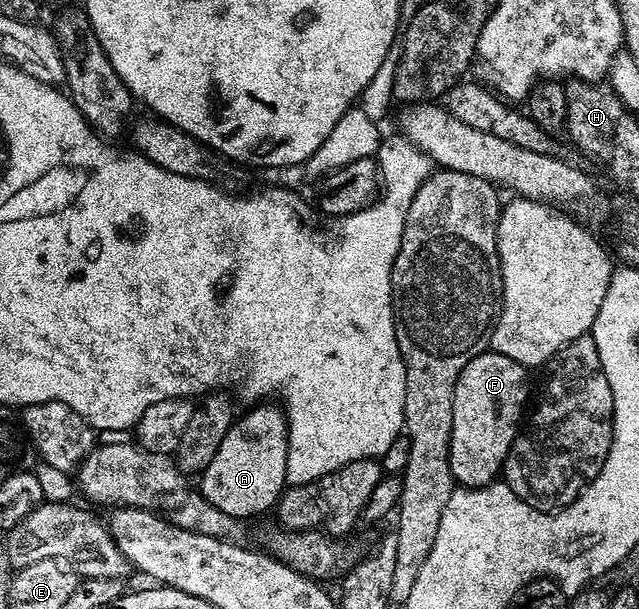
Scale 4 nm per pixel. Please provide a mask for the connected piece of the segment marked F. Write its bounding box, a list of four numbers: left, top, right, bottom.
[449,350,529,488]

